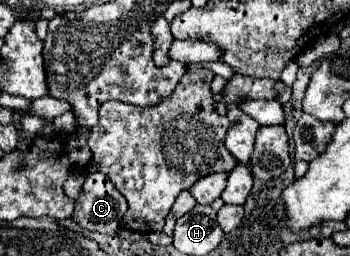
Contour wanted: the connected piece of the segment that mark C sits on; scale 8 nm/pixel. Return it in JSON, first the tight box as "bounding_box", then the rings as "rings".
{"bounding_box":[73,173,127,235],"rings":[[[89,173],[79,197],[75,199],[73,221],[97,233],[115,235],[127,211],[127,201],[103,173]]]}

